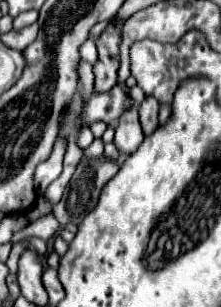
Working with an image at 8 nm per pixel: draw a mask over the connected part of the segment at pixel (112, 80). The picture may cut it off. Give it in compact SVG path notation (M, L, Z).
M112 21L108 25L108 29L96 41L96 47L98 47L98 63L94 65L94 75L96 75L94 91L96 93L106 93L118 83L116 71L118 71L118 63L120 63L120 57L118 57L120 27L122 27L122 23Z

